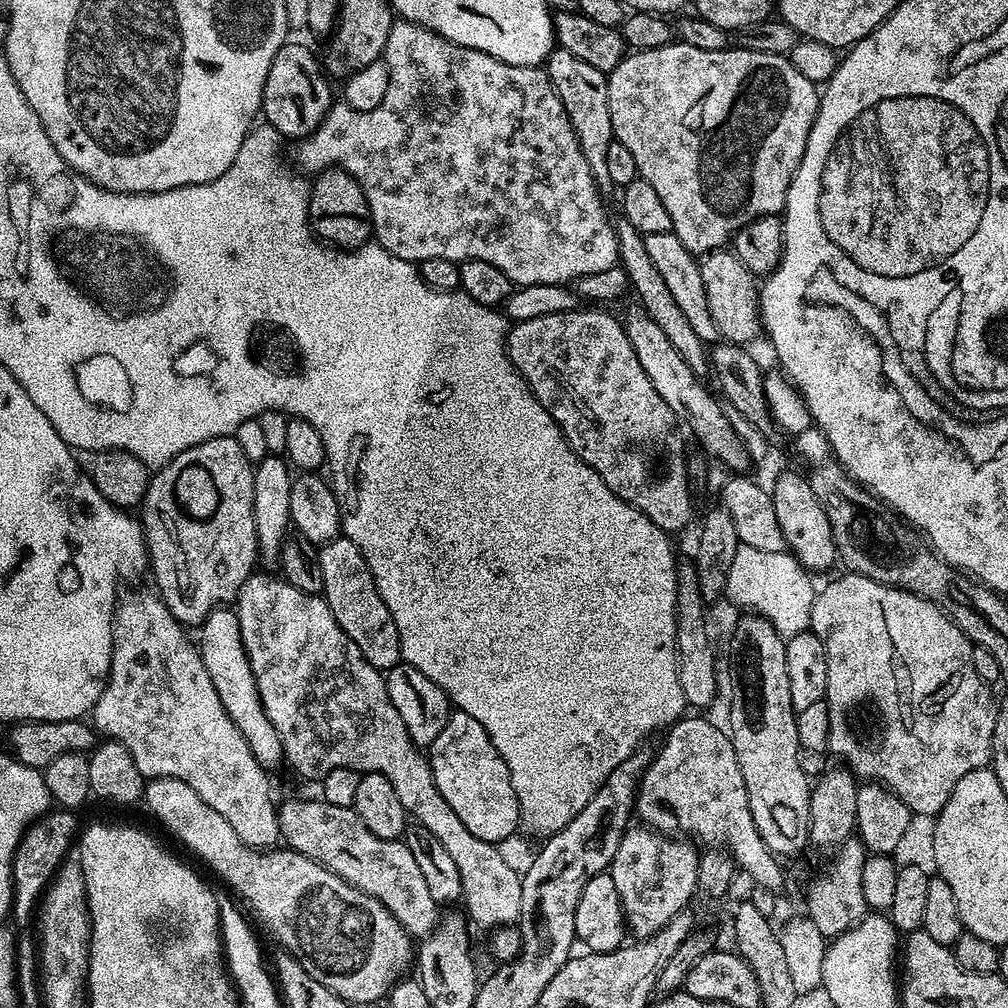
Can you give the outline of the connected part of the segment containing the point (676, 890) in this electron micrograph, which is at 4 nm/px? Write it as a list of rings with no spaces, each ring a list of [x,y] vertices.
[[[632,826],[624,833],[622,842],[618,846],[618,854],[614,854],[610,875],[614,878],[616,893],[620,904],[624,907],[624,918],[629,933],[633,937],[643,938],[653,936],[662,930],[672,918],[682,909],[689,907],[693,902],[692,895],[697,895],[698,866],[701,853],[695,843],[684,838],[669,838],[647,826]]]

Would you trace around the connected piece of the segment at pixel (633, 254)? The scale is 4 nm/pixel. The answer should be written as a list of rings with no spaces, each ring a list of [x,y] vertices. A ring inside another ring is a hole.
[[[623,218],[617,219],[615,226],[620,255],[618,264],[628,274],[631,289],[634,292],[636,290],[636,296],[640,299],[637,300],[639,307],[644,308],[650,319],[666,333],[666,338],[674,345],[674,350],[678,350],[678,354],[686,358],[686,364],[690,366],[690,370],[694,370],[694,374],[698,377],[707,377],[710,372],[710,352],[706,347],[706,342],[698,338],[696,331],[690,327],[688,319],[682,315],[682,309],[678,307],[677,300],[670,295],[670,290],[666,286],[666,281],[662,279],[658,266],[654,266],[649,252],[646,251],[644,233],[630,226],[630,222]]]

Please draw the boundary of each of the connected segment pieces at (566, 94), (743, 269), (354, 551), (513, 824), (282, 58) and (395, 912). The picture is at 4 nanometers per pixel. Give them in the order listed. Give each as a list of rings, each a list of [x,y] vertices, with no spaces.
[[[557,47],[548,56],[546,71],[582,146],[582,154],[586,154],[586,162],[590,166],[596,186],[601,193],[613,191],[610,173],[606,170],[606,154],[612,141],[612,123],[610,122],[610,94],[608,93],[608,77],[602,70],[594,70],[594,66],[582,62],[582,58],[574,58],[570,50]]]
[[[732,250],[707,253],[699,261],[699,266],[702,286],[706,290],[706,306],[710,310],[710,318],[714,318],[714,326],[719,330],[721,337],[730,344],[751,345],[751,340],[762,332],[757,277]]]
[[[343,534],[335,540],[319,545],[318,563],[322,566],[322,593],[325,602],[330,606],[330,614],[338,618],[338,626],[346,630],[350,642],[355,642],[358,650],[362,650],[362,658],[370,662],[370,666],[387,670],[401,663],[400,639],[398,626],[394,626],[394,618],[390,618],[390,610],[386,602],[382,602],[382,594],[378,594],[378,586],[366,566],[366,558],[362,558],[362,550],[350,542]]]
[[[453,711],[446,726],[442,726],[442,734],[434,738],[426,755],[442,798],[450,802],[450,810],[462,818],[466,830],[470,830],[474,838],[500,846],[503,840],[515,834],[516,827],[521,827],[519,800],[511,785],[510,772],[478,718]]]
[[[285,42],[274,54],[274,62],[270,66],[270,74],[266,74],[266,86],[262,94],[262,116],[266,123],[280,132],[281,137],[309,136],[326,118],[329,108],[334,103],[329,77],[326,75],[321,61],[304,44]]]
[[[323,798],[316,800],[288,800],[278,808],[280,818],[280,835],[283,843],[294,852],[301,852],[306,858],[317,860],[323,868],[338,874],[346,882],[350,882],[358,890],[370,894],[388,908],[388,915],[398,918],[398,922],[413,938],[423,938],[436,927],[442,912],[434,898],[430,898],[430,890],[426,887],[426,878],[418,862],[414,862],[414,854],[410,854],[407,843],[403,839],[387,840],[378,838],[378,834],[370,834],[358,818],[355,807],[334,806]]]

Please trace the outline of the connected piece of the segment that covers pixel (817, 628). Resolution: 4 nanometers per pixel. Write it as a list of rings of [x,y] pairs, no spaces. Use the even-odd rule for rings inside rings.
[[[843,574],[837,580],[832,580],[823,589],[822,587],[817,591],[816,598],[813,602],[812,620],[810,630],[814,635],[819,636],[824,641],[824,649],[826,650],[826,682],[828,683],[828,694],[826,701],[829,708],[829,744],[828,751],[833,757],[837,756],[837,761],[843,762],[847,769],[861,781],[872,781],[878,784],[883,784],[885,788],[890,789],[906,807],[918,815],[928,815],[933,818],[940,813],[942,806],[946,806],[946,798],[950,798],[950,794],[954,790],[954,786],[958,786],[961,778],[966,778],[966,774],[970,774],[970,770],[978,770],[979,768],[989,767],[992,758],[992,739],[994,738],[994,722],[996,721],[996,712],[994,711],[994,704],[992,708],[992,691],[989,685],[982,682],[982,678],[978,678],[978,670],[974,670],[974,662],[972,661],[972,649],[974,647],[971,640],[965,636],[964,631],[961,630],[956,623],[952,621],[951,616],[944,611],[938,604],[932,604],[929,600],[922,599],[921,596],[916,596],[912,592],[904,592],[901,588],[887,588],[885,584],[874,582],[865,576],[858,576],[855,574]]]

